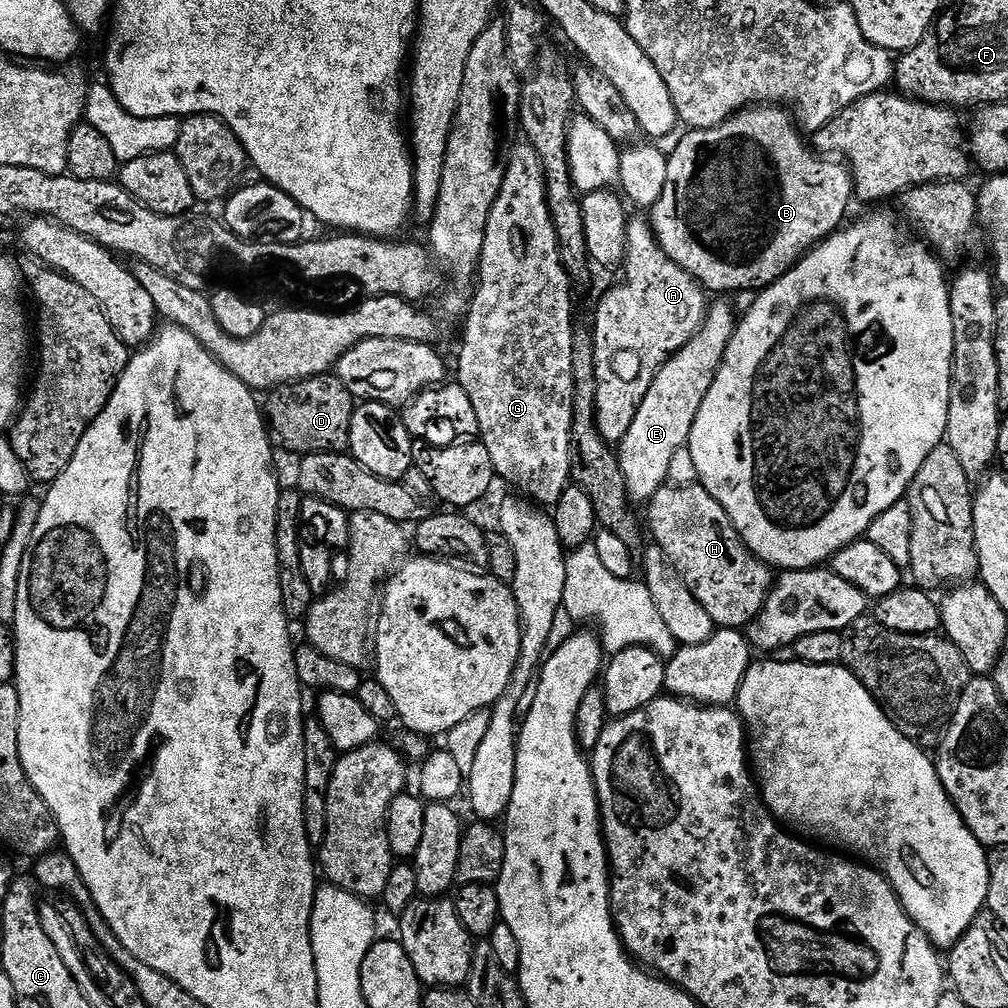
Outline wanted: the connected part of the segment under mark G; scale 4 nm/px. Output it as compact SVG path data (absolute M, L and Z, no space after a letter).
M513 143L507 153L504 181L486 222L478 283L462 320L464 341L456 360L455 379L473 404L479 426L478 440L489 451L497 477L514 486L528 488L526 494L532 502L550 508L571 483L572 290L568 286L570 277L560 257L558 234L548 209L544 167L532 144L519 143Z

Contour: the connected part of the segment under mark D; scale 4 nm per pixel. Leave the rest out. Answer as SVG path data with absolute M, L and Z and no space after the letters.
M334 374L311 376L308 380L297 380L294 384L281 384L263 397L262 411L268 425L268 441L273 449L284 452L300 452L301 457L323 452L348 452L350 418L357 401L342 386Z

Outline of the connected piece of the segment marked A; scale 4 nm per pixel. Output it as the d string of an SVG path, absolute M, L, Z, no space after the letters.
M629 219L626 246L628 252L622 265L624 277L620 284L614 285L601 298L600 305L596 308L596 328L594 327L594 362L598 388L596 425L604 441L613 446L619 445L626 430L630 430L630 422L634 422L634 414L638 414L638 406L642 406L642 398L646 398L646 390L650 390L650 382L654 382L658 370L668 361L669 356L682 350L682 346L686 346L686 342L694 338L710 307L710 296L704 285L686 274L668 257L647 219Z

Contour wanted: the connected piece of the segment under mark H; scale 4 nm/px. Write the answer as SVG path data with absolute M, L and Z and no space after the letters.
M697 482L659 488L646 508L646 528L656 539L655 547L664 551L716 627L747 629L772 591L774 576L767 564L749 552L722 505Z

